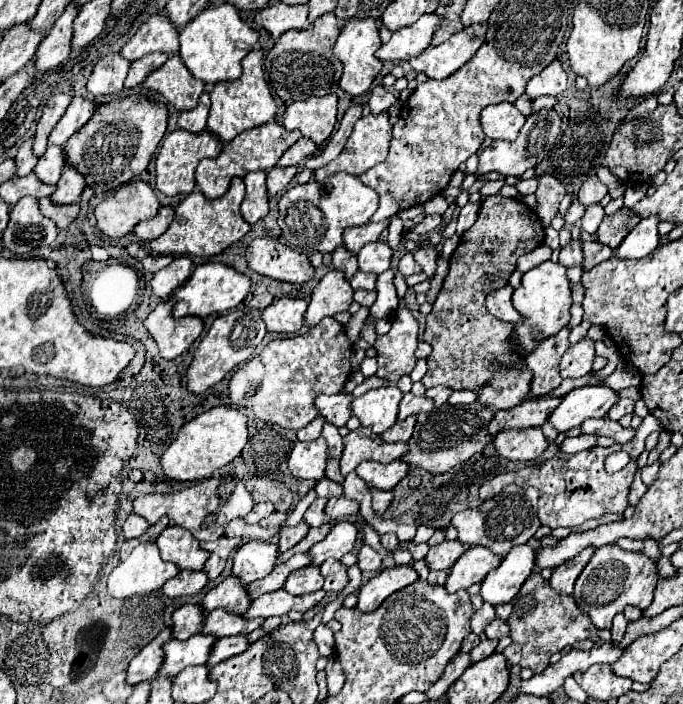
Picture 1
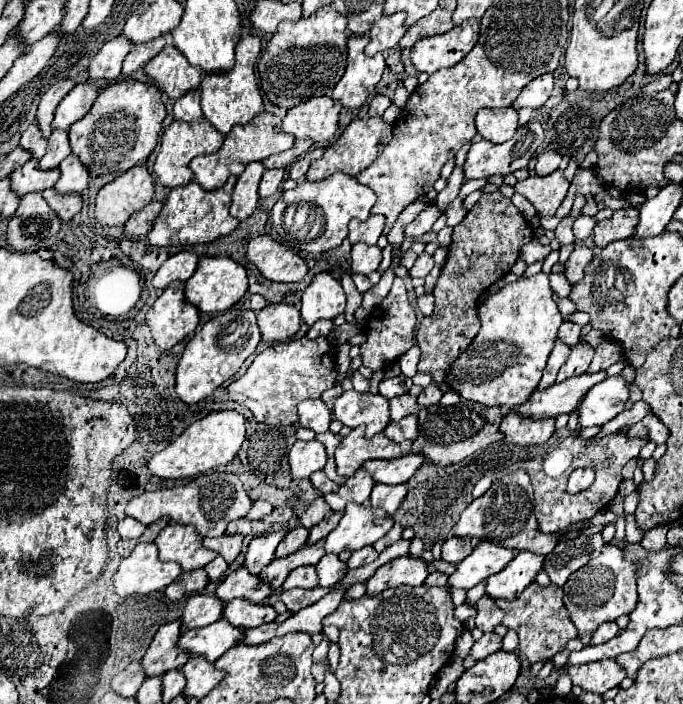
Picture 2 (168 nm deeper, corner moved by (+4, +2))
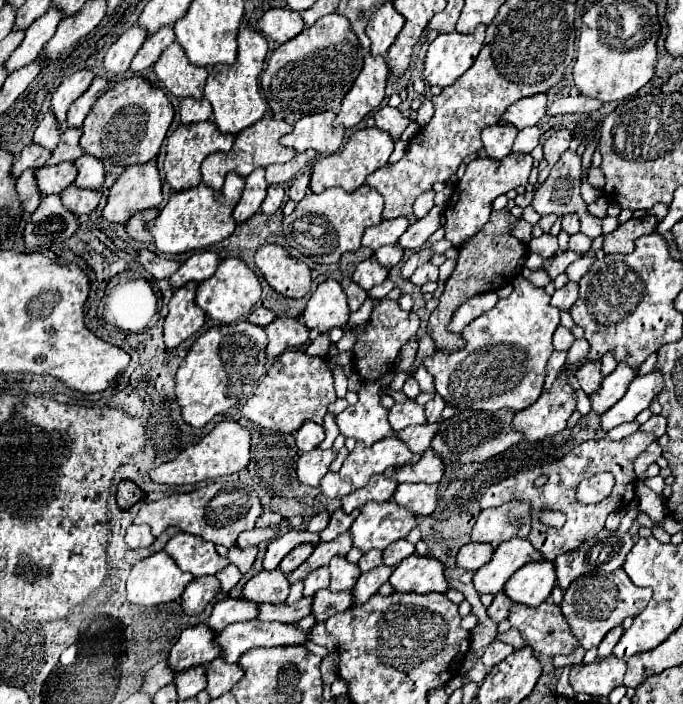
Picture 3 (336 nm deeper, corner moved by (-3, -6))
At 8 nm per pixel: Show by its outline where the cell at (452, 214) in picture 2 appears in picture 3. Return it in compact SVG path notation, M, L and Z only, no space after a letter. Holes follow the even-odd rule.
M512 152L502 160L494 158L476 158L466 166L466 174L456 182L454 194L448 200L444 208L444 230L446 240L454 242L454 246L460 246L466 242L472 234L480 232L482 226L488 222L492 212L492 202L496 196L506 194L508 190L514 190L518 186L528 184L528 176L532 170L532 156L524 152Z

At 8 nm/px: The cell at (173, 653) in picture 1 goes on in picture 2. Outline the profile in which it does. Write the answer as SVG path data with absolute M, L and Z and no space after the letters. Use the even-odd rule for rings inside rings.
M221 618L209 626L183 632L179 638L179 646L183 650L189 650L191 654L205 656L209 662L215 662L229 648L237 646L241 642L241 638L245 638L245 630L241 630L237 626L233 628L233 626L229 626L229 622L225 622Z

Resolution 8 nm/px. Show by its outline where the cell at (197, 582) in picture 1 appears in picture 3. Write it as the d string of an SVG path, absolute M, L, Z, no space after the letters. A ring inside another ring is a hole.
M216 576L194 578L184 590L180 606L186 614L200 614L206 608L206 604L214 600L218 592L220 592L220 582Z

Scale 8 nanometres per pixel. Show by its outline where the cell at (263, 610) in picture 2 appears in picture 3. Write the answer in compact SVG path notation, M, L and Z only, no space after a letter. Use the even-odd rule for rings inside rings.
M300 598L296 604L258 604L258 620L262 622L282 622L282 624L294 624L300 618L308 616L308 606L312 604L312 598Z

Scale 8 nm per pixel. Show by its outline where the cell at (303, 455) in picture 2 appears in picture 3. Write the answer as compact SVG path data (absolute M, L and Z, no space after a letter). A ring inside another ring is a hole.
M314 448L312 452L304 452L298 458L298 480L308 486L318 486L320 478L328 472L332 460L336 458L334 450L322 450Z

